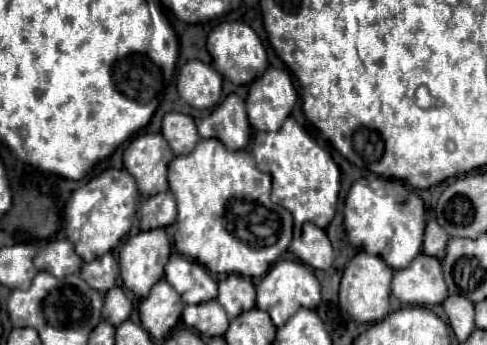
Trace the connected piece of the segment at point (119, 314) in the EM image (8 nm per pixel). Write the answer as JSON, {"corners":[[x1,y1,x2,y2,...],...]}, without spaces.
{"corners":[[113,287,105,293,103,321,107,321,109,325,113,325,113,327,121,325,125,319,129,319,131,309,133,309,133,305,121,287]]}

